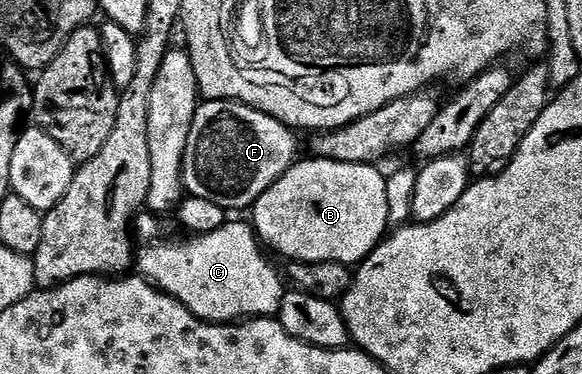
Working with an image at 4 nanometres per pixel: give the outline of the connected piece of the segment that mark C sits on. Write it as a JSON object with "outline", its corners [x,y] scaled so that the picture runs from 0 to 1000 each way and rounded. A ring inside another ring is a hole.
{"outline":[[[387,591],[368,623],[325,636],[325,650],[282,650],[247,655],[237,671],[239,733],[261,765],[304,799],[328,842],[354,864],[395,864],[414,848],[474,848],[481,840],[481,807],[491,781],[490,749],[474,730],[454,687],[450,652],[435,610],[419,596]]]}

